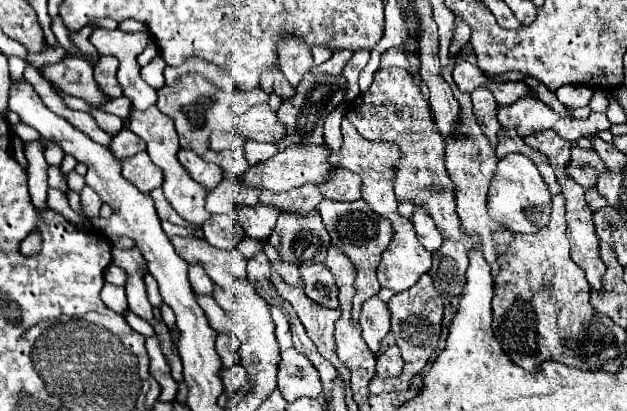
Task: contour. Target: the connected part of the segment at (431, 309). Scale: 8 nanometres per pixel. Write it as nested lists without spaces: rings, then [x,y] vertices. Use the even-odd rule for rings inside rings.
[[[422,275],[422,279],[410,287],[408,291],[396,293],[390,303],[388,309],[392,313],[392,333],[394,333],[394,341],[402,351],[404,357],[404,371],[400,377],[384,378],[386,381],[372,381],[370,383],[370,393],[402,393],[410,387],[410,381],[428,365],[430,357],[434,355],[434,351],[438,349],[438,339],[440,339],[440,331],[442,331],[442,295],[438,295],[438,291],[434,291],[432,279],[428,275]]]

